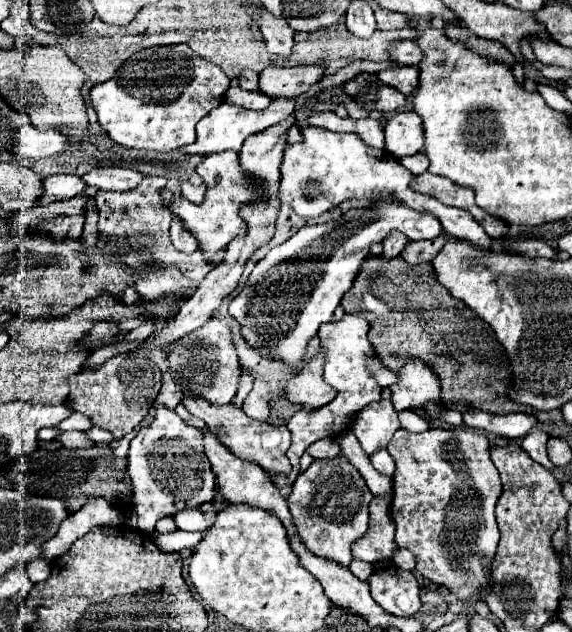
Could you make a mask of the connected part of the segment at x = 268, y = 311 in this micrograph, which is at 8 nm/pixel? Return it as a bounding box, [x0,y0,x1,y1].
[228,198,442,370]

